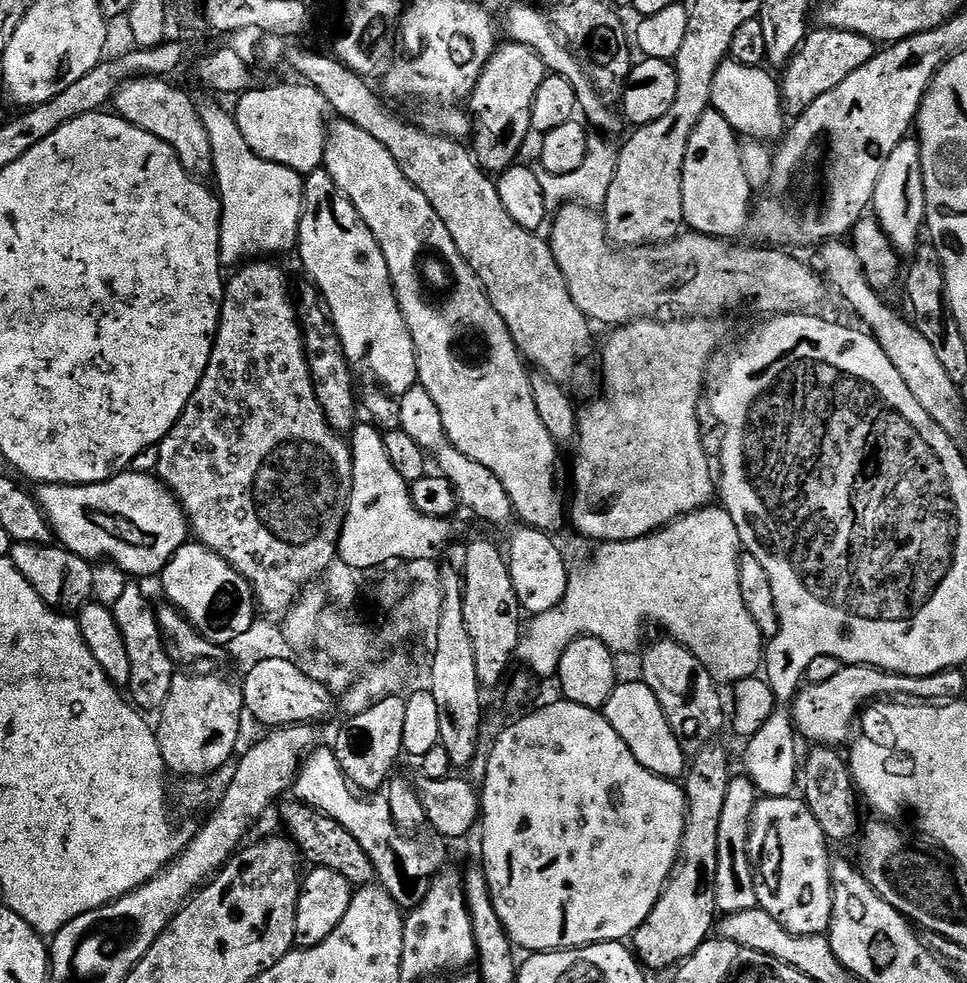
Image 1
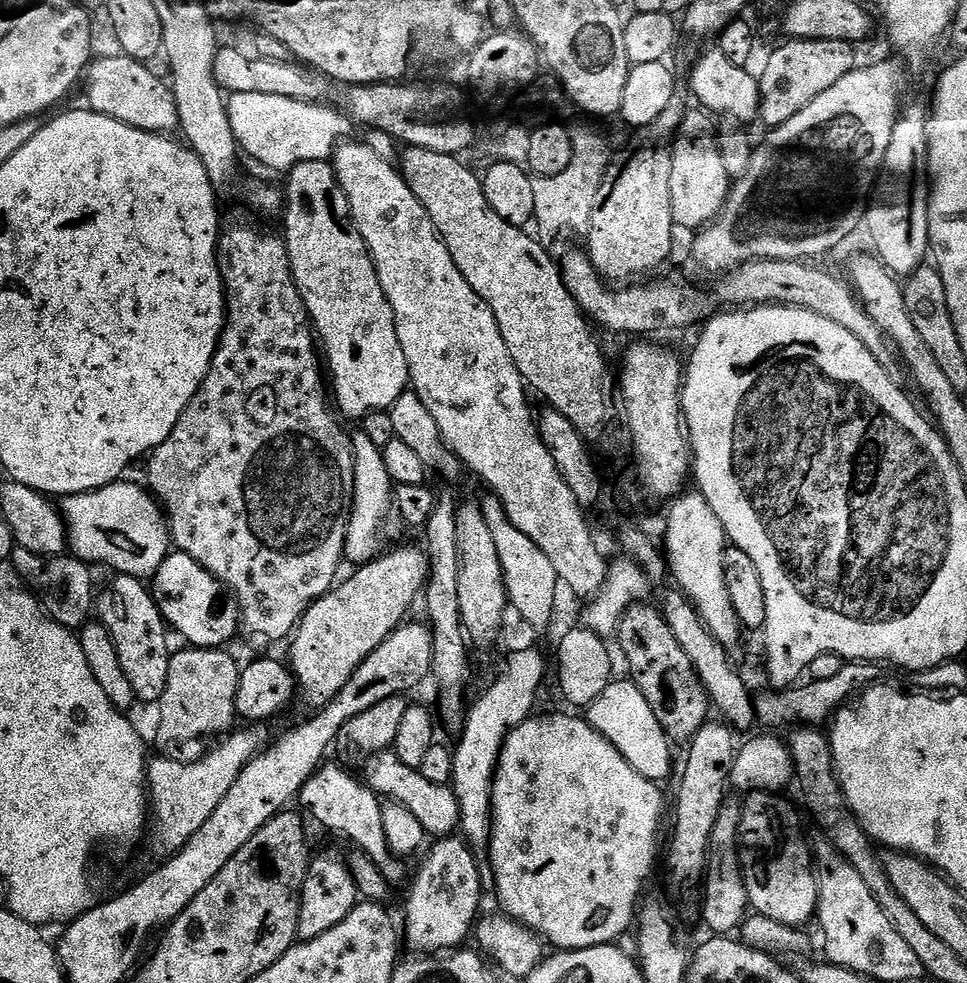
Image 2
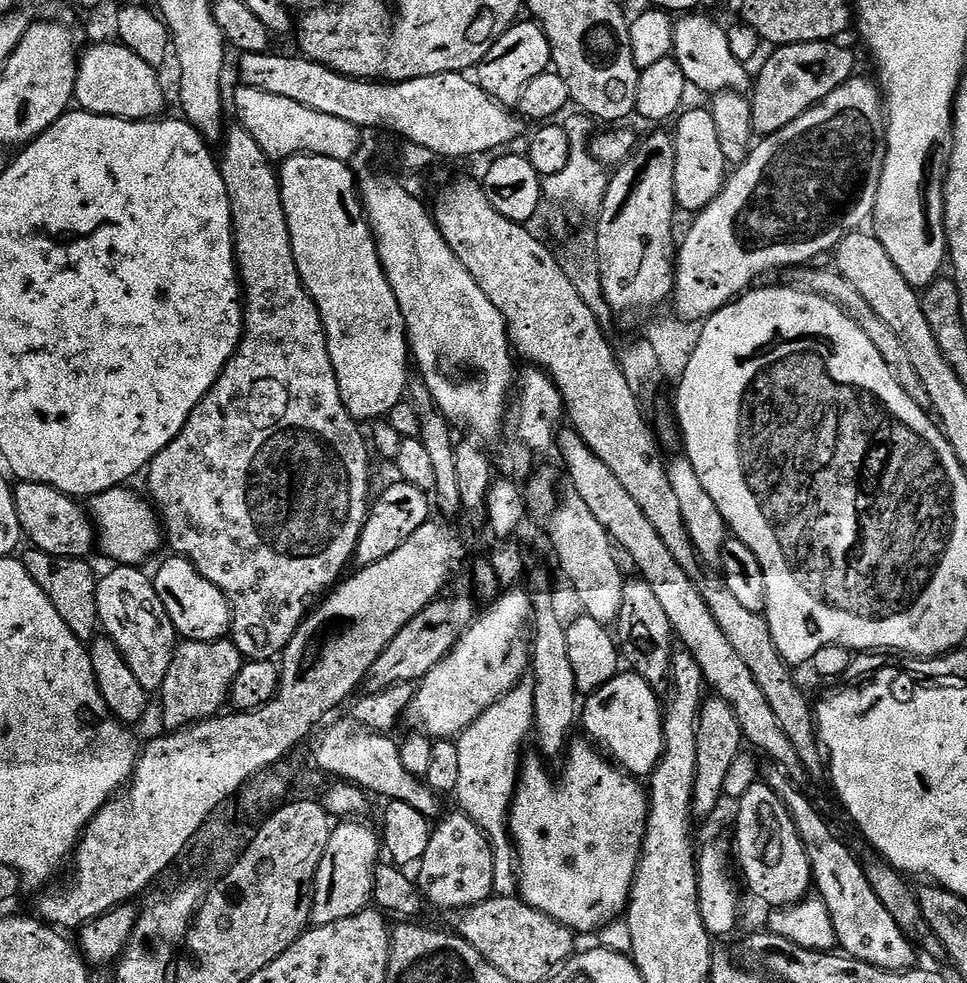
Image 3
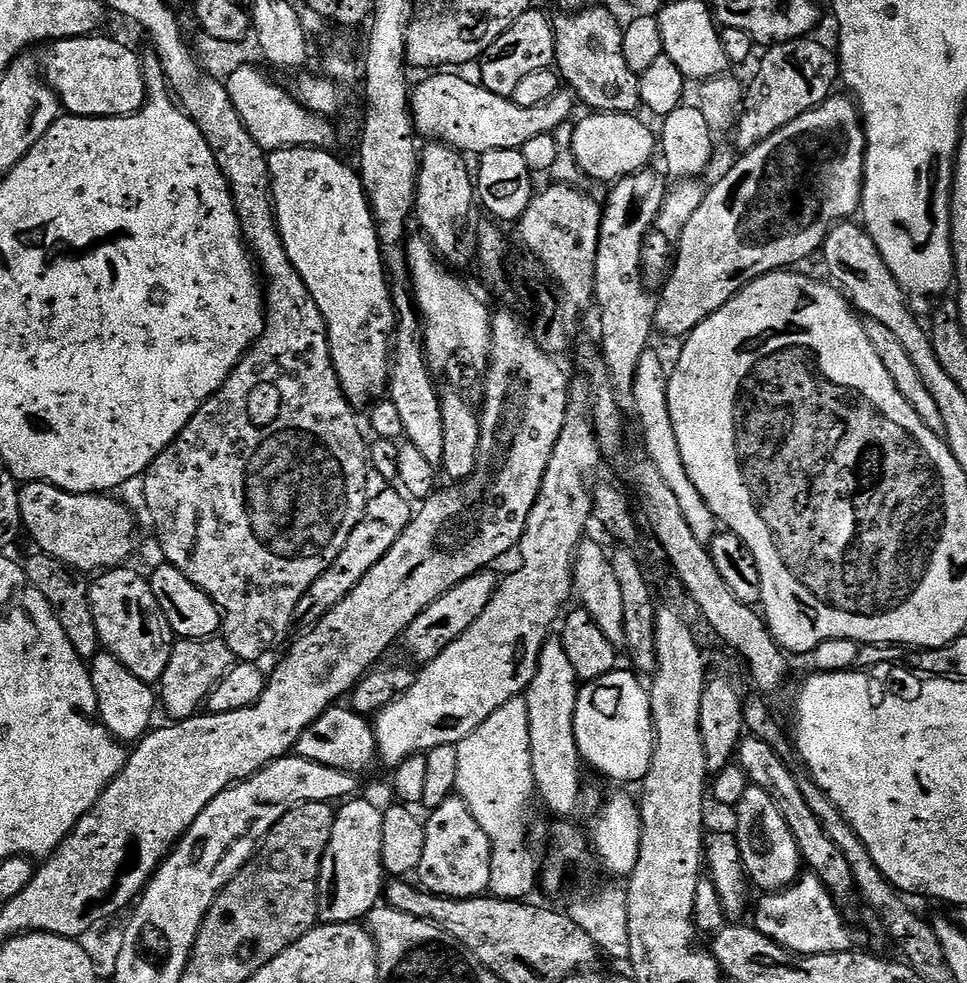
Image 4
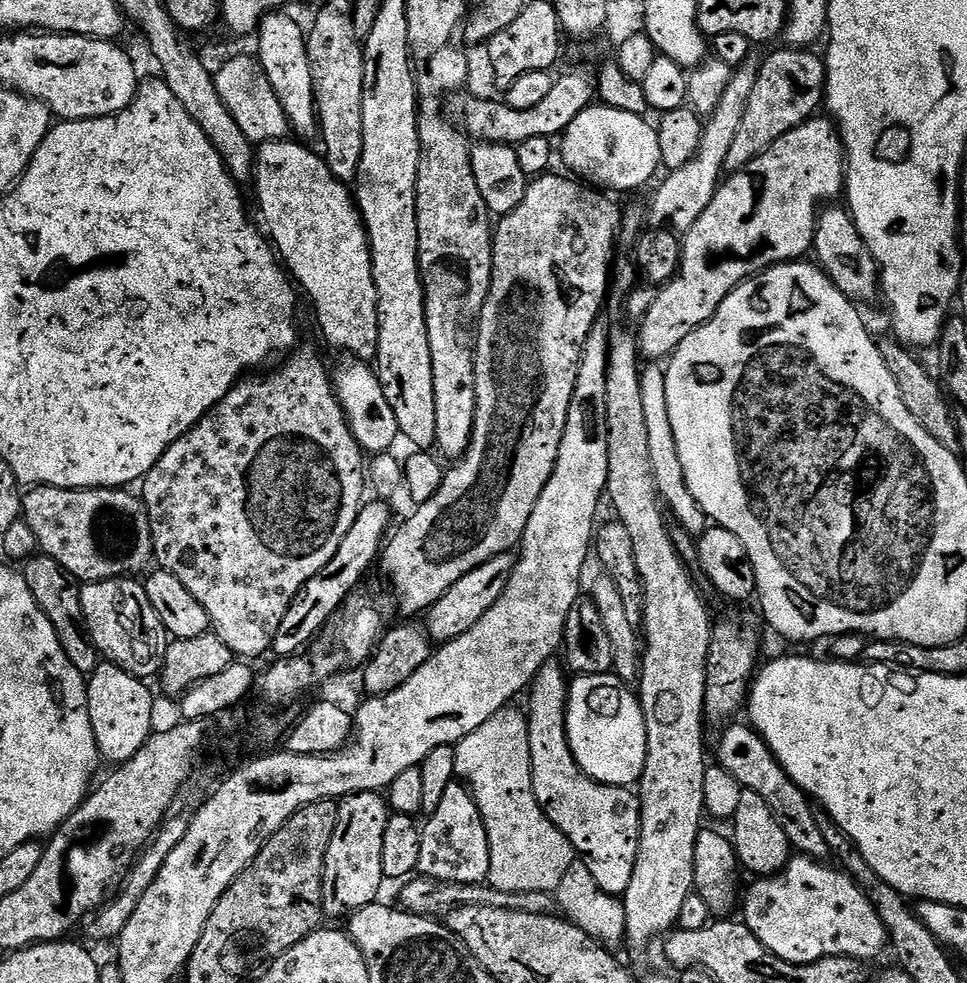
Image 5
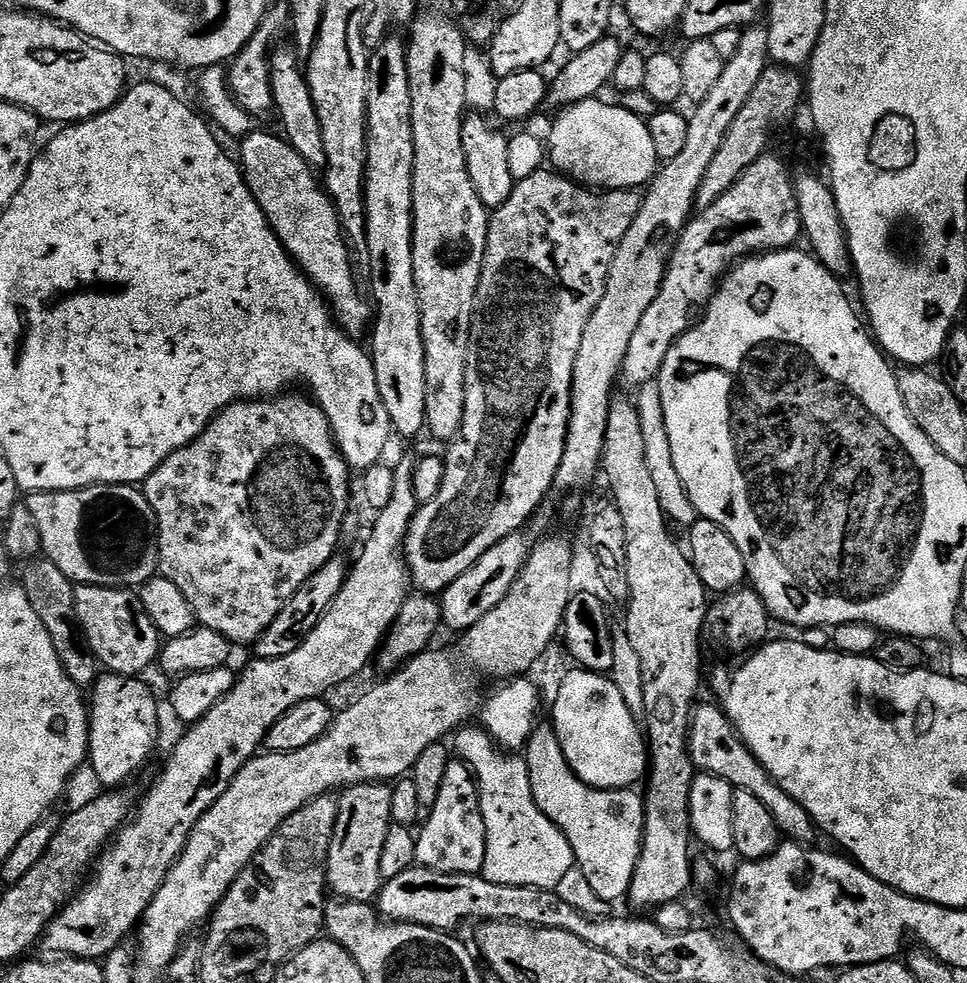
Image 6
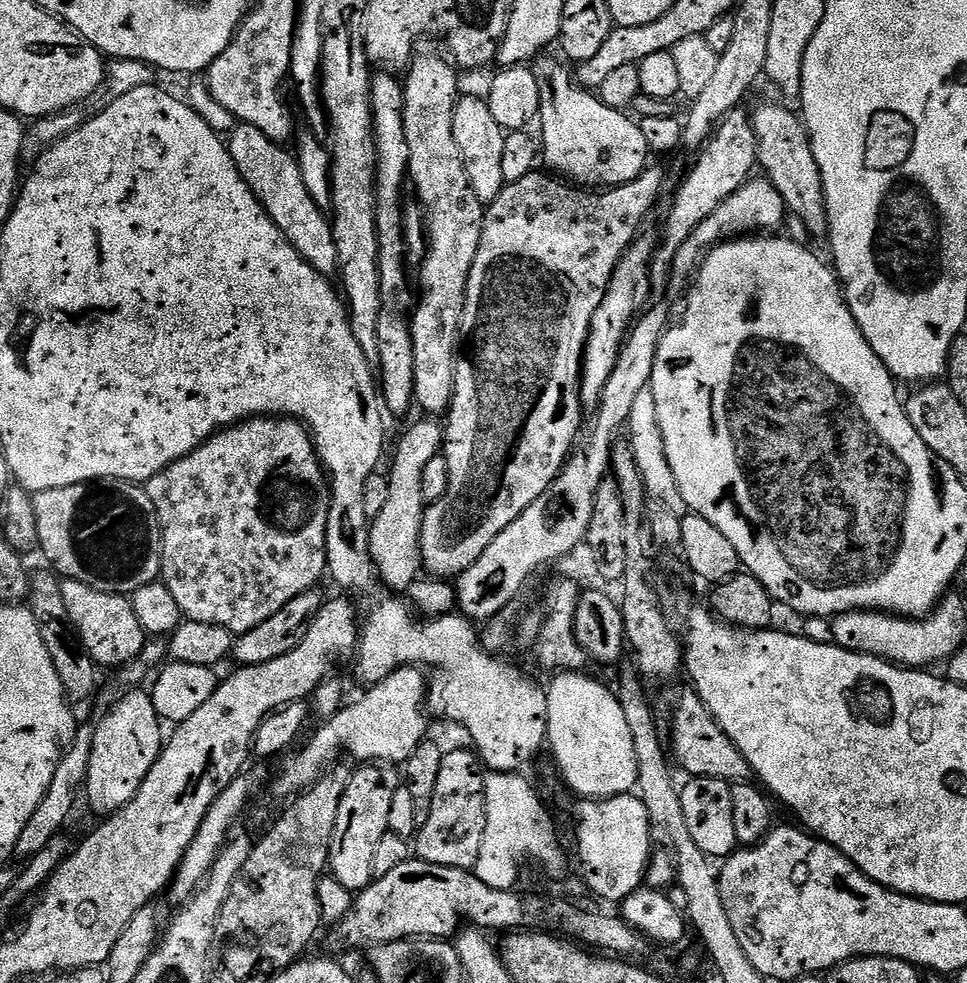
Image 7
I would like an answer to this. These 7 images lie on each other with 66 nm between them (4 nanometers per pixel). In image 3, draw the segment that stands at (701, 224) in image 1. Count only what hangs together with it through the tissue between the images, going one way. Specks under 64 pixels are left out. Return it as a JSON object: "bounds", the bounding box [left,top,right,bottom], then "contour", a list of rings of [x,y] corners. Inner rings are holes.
{"bounds":[674,110,726,214],"contour":[[[704,110],[695,116],[694,113],[685,111],[675,121],[676,132],[676,169],[674,182],[676,183],[676,203],[689,214],[695,214],[720,193],[726,179],[726,161],[723,154],[723,144],[712,121],[711,111]]]}

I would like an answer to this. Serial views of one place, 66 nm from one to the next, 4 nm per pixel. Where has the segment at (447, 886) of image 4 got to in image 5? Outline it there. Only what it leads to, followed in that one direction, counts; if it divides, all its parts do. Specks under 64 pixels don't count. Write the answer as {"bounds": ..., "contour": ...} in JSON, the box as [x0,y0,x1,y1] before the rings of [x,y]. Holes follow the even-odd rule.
{"bounds":[416,783,490,884],"contour":[[[467,783],[448,785],[437,812],[428,814],[423,821],[416,872],[429,876],[431,880],[451,884],[484,884],[487,881],[490,874],[490,838],[486,834],[486,822]]]}

